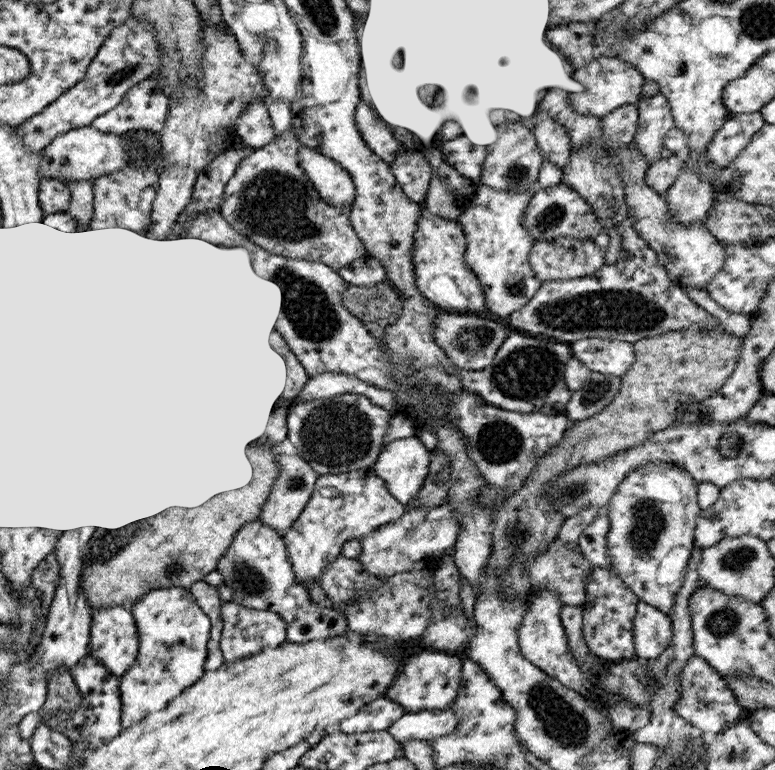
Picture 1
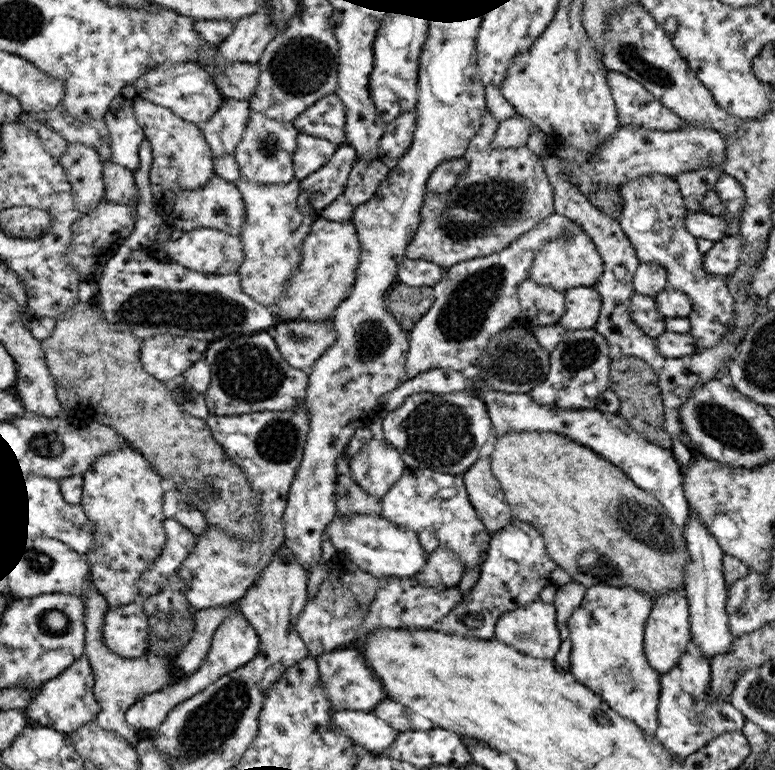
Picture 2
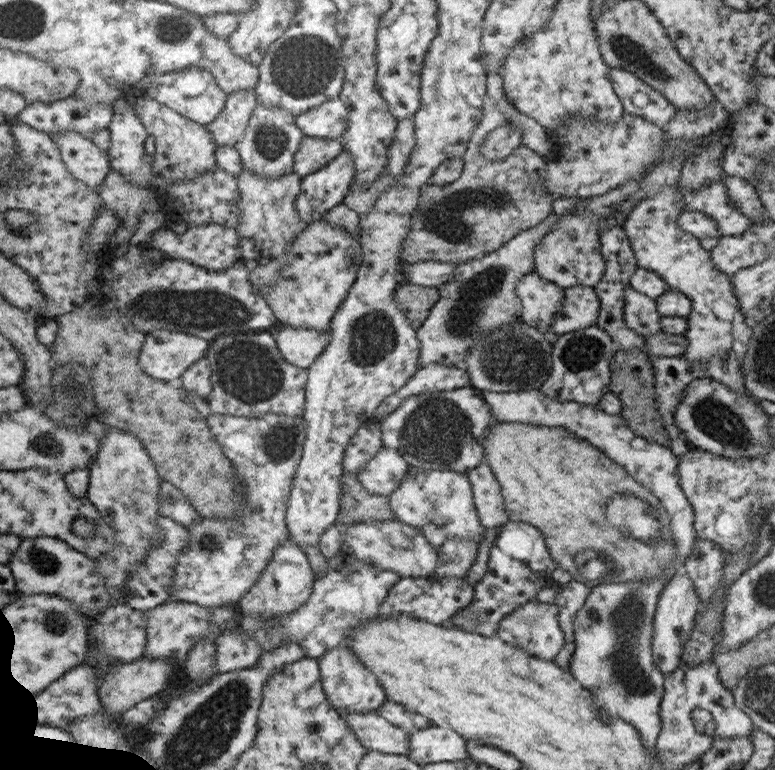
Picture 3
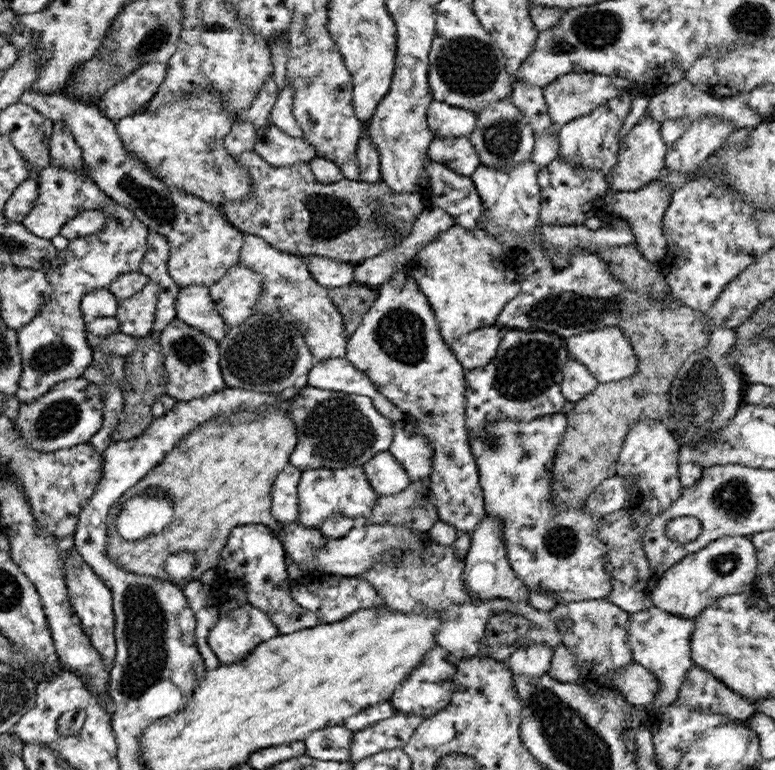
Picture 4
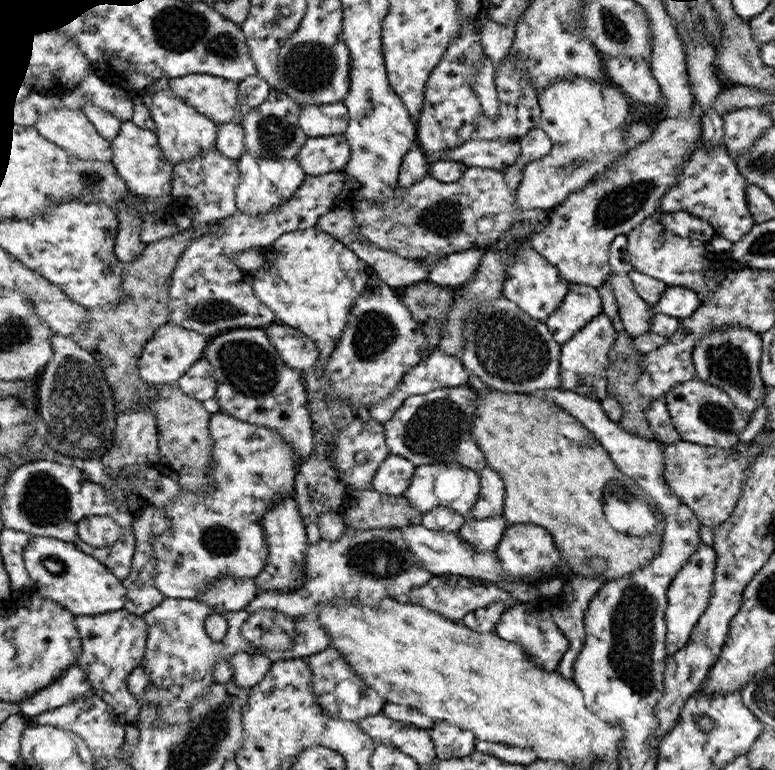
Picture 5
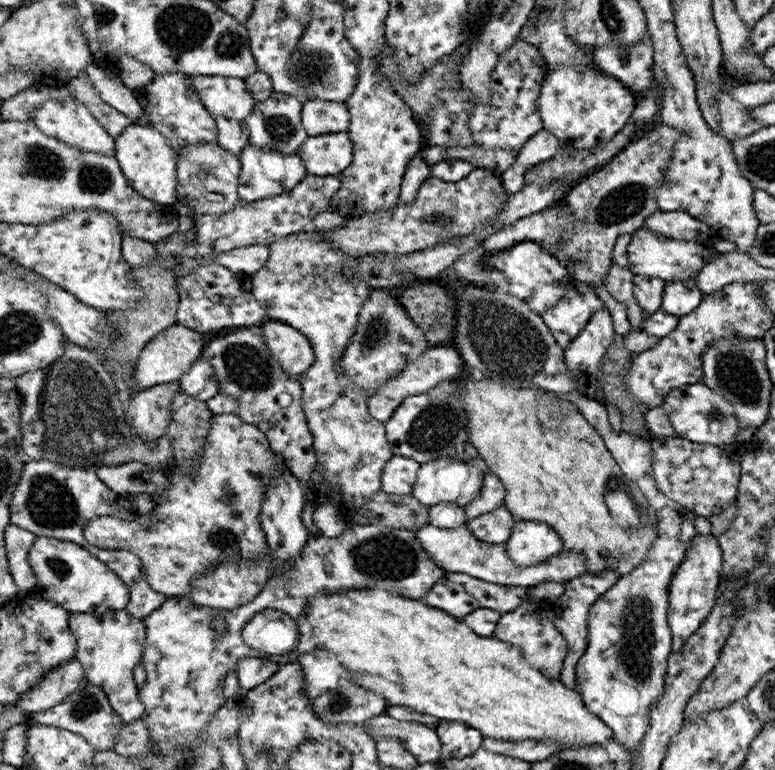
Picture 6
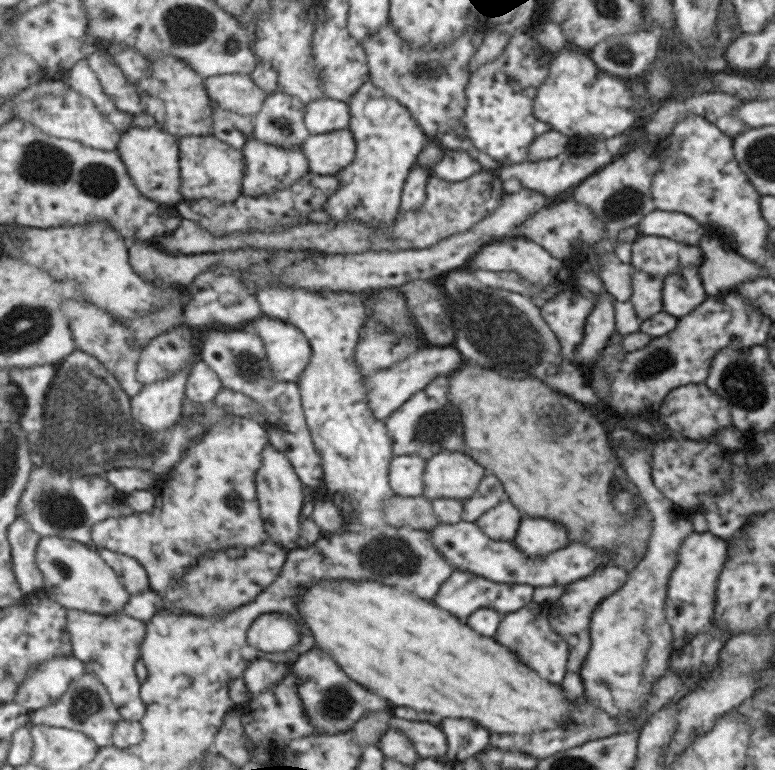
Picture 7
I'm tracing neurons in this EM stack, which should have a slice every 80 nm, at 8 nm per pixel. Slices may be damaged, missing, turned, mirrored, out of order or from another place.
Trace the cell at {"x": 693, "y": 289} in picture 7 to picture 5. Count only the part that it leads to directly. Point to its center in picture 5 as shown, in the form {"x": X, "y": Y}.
{"x": 680, "y": 303}

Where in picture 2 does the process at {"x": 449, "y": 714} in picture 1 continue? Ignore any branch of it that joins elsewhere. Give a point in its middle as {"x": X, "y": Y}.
{"x": 368, "y": 730}

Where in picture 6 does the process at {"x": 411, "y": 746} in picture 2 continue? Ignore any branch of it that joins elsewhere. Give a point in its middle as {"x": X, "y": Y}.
{"x": 459, "y": 740}

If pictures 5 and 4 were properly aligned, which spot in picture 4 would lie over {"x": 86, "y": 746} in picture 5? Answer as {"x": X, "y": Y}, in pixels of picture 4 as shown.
{"x": 688, "y": 746}

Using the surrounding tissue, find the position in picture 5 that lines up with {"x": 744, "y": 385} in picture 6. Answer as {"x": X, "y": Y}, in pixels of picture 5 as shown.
{"x": 744, "y": 385}

